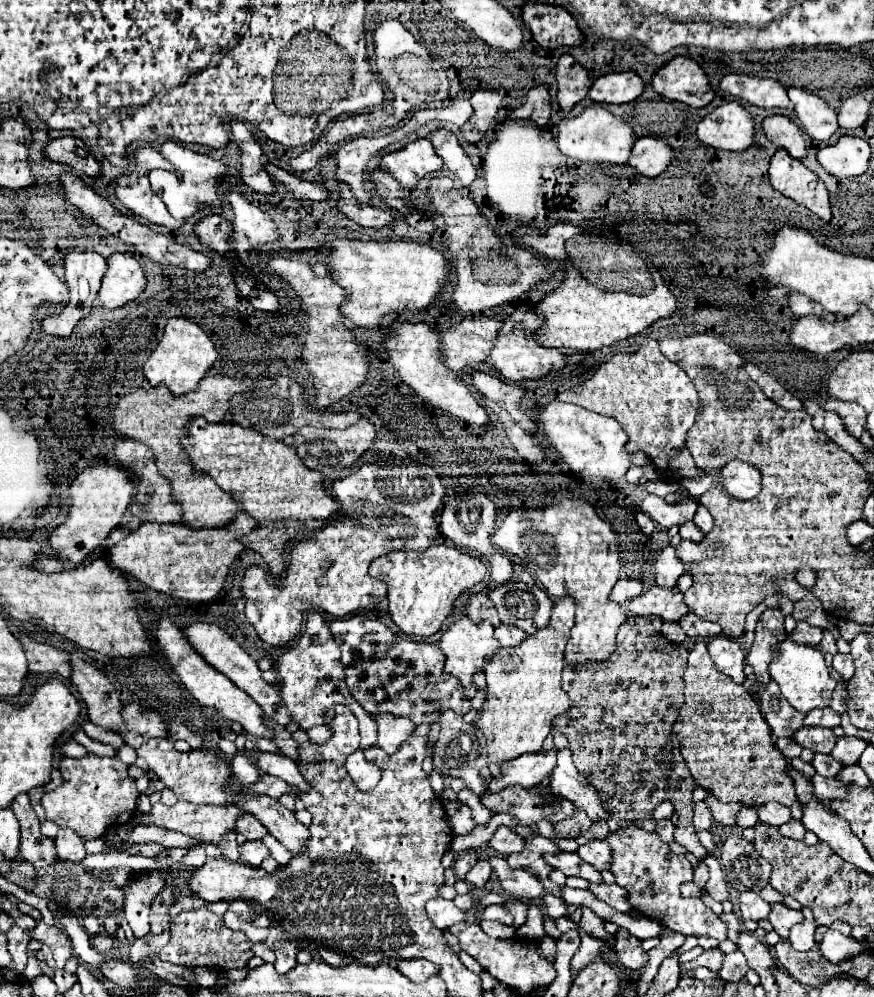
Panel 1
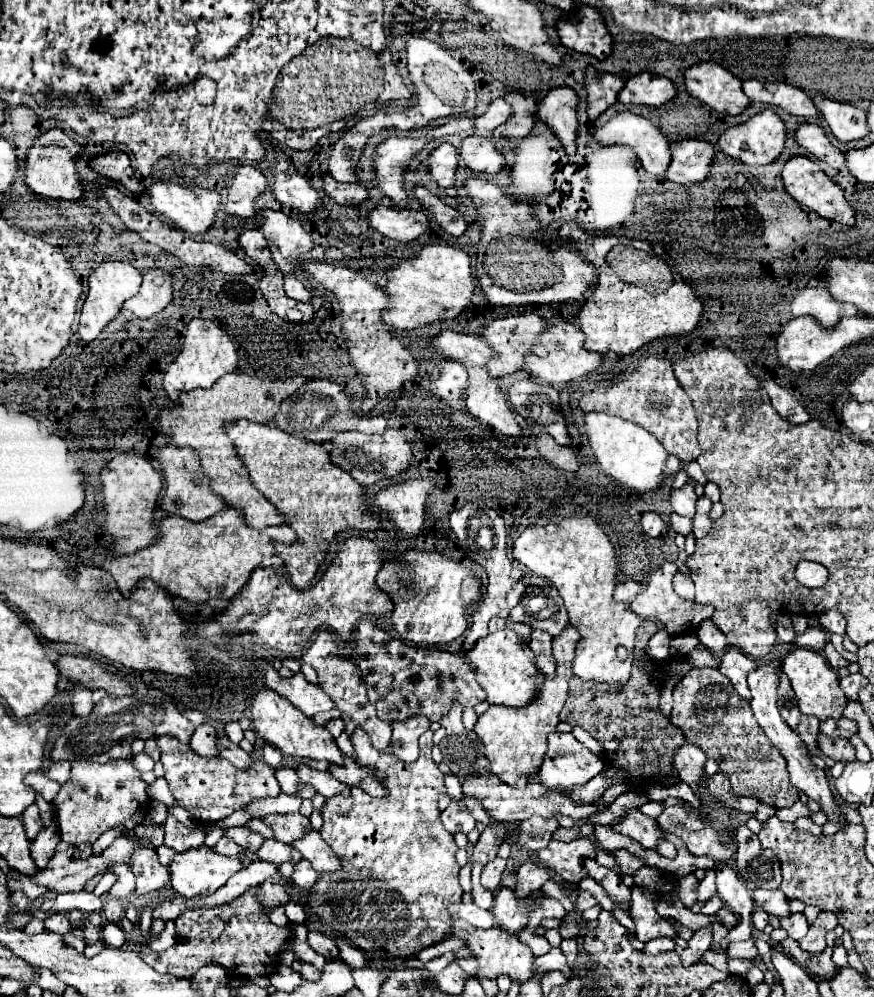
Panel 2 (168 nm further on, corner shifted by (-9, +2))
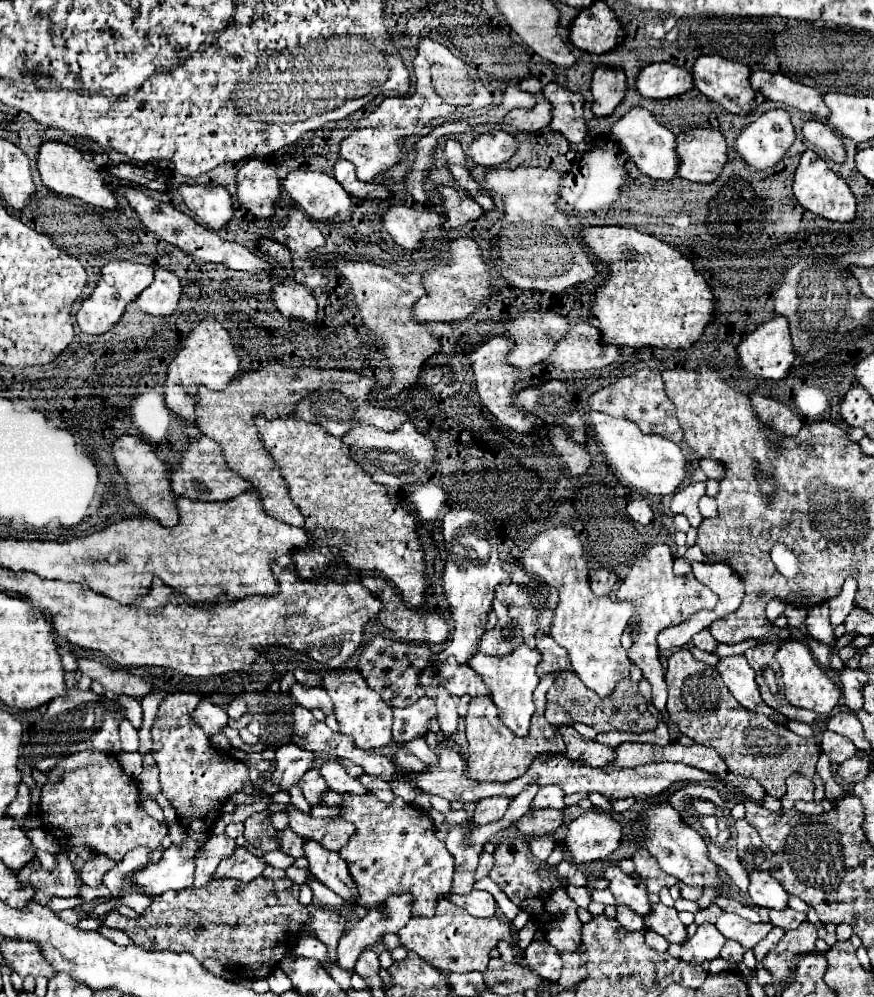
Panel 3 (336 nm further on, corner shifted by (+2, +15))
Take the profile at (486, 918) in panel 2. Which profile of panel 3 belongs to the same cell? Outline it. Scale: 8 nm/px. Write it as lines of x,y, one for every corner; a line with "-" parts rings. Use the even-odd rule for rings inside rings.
472,891
468,895
450,893
448,897
450,897
450,901
454,905
462,907
472,917
494,917
496,911
498,911
498,905
496,905
494,897
490,893
486,893
486,891

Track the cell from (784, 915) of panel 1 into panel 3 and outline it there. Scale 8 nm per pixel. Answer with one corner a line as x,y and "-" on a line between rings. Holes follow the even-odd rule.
782,909
782,911
770,911
770,923
772,925
778,925
778,927
782,927
782,929
796,929
802,921
806,919
806,915
804,913
798,913
798,911
794,911
794,909

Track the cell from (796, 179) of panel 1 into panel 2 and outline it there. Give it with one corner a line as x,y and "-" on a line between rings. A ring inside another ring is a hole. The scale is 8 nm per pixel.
793,156
785,162
785,168
783,168
783,182
785,182
785,188
787,192
803,206
807,206
809,210
817,212
819,216
827,218
827,220
833,220
833,222
839,222
839,224
847,224
847,226
853,226
855,224
855,212
853,208
847,204
845,196
843,196
843,190
825,174
821,172
815,162
811,162
807,156

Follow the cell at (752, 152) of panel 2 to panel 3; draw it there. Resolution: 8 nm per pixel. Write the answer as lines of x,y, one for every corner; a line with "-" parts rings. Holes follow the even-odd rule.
770,109
748,123
736,137
736,153
752,167
766,169
776,165
794,143
794,127
784,109

